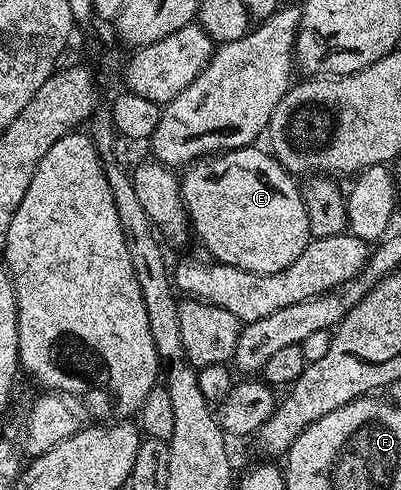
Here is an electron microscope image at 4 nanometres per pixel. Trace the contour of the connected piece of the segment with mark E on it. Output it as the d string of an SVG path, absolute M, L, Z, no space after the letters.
M248 147L228 149L222 155L200 159L184 168L181 173L183 205L187 208L190 228L199 236L199 241L212 253L220 265L232 265L250 273L276 273L313 239L309 231L309 215L303 202L303 195L296 178L288 173L266 148Z

